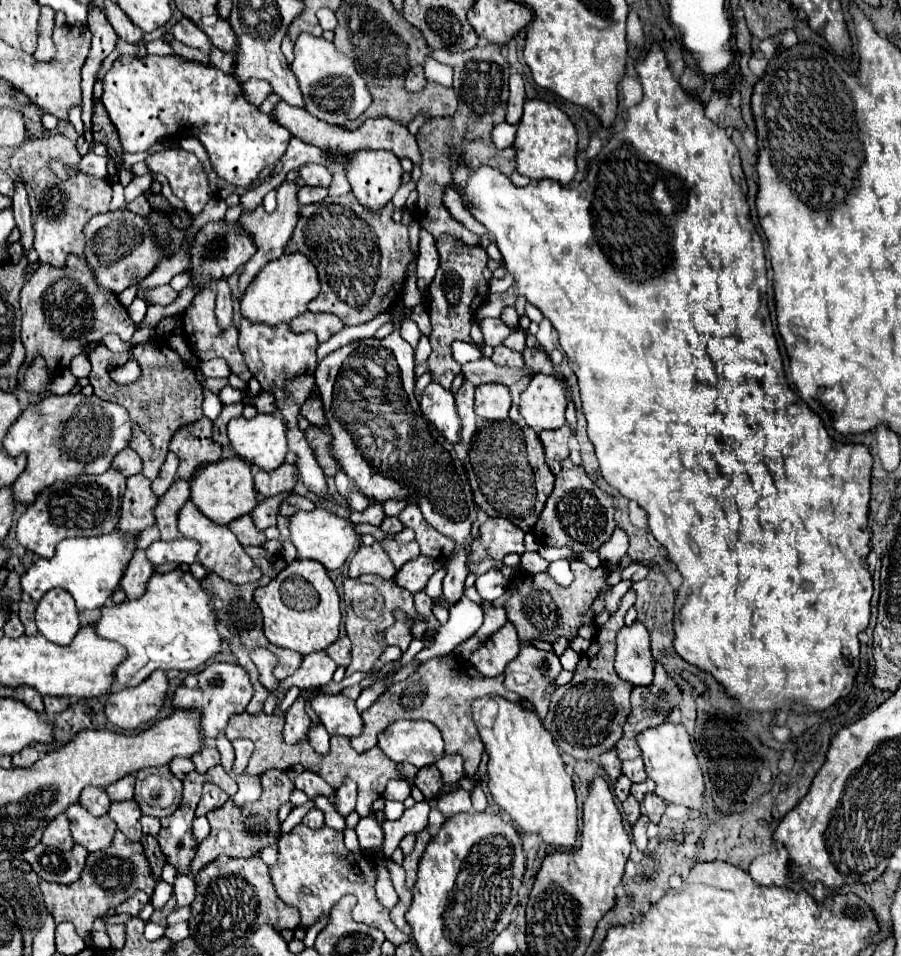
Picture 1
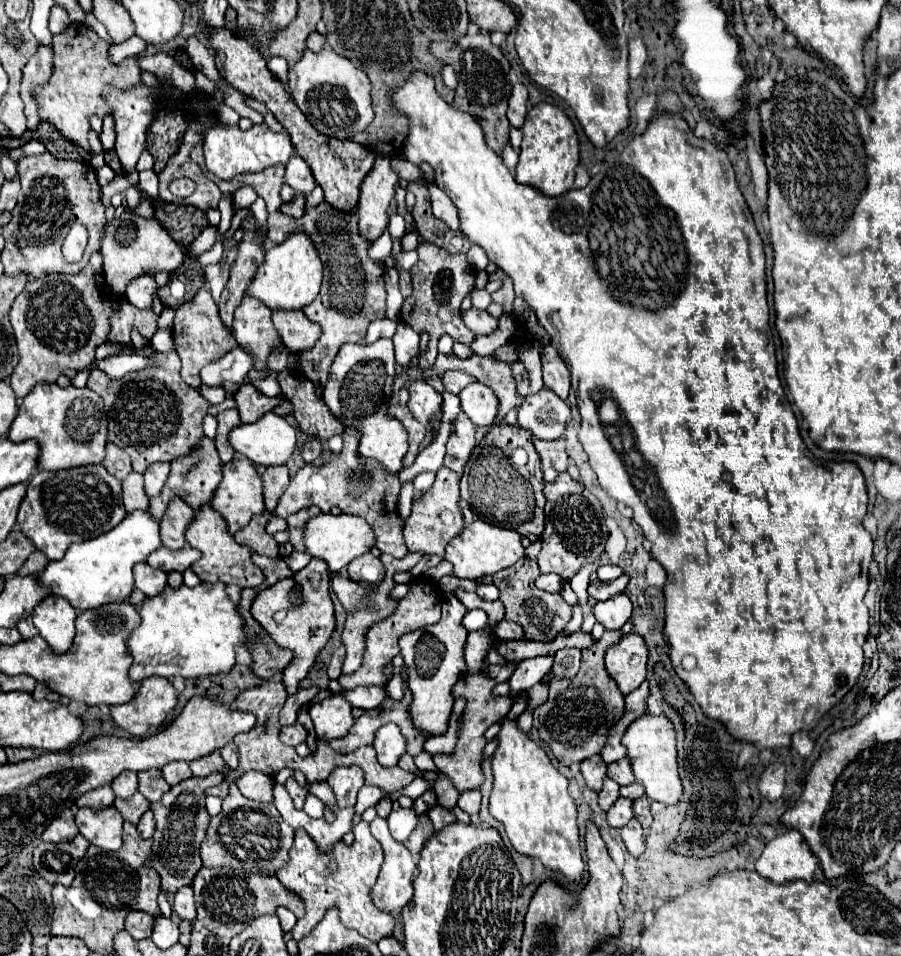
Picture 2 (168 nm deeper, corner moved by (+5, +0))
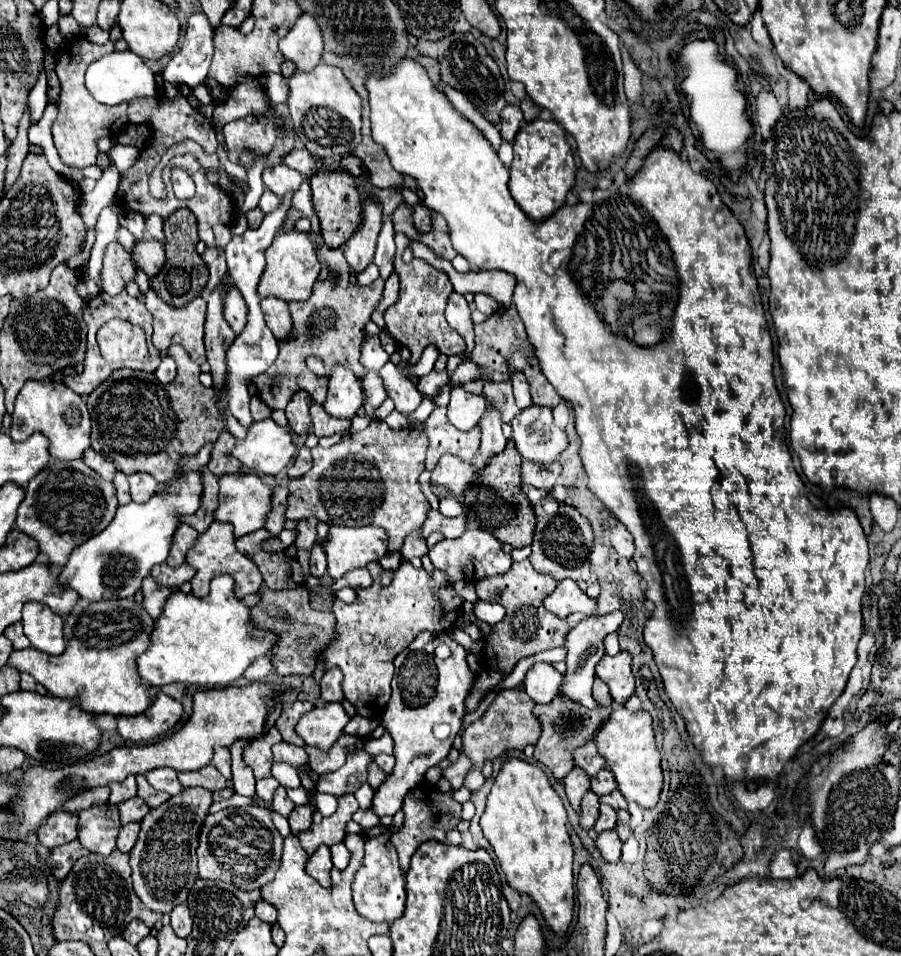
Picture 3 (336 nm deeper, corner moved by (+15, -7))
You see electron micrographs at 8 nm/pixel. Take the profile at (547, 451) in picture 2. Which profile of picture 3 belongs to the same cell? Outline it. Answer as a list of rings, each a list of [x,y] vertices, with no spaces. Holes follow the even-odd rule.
[[[522,461],[520,473],[522,473],[522,487],[530,485],[542,491],[552,491],[552,487],[556,485],[556,473],[548,471],[544,465]]]

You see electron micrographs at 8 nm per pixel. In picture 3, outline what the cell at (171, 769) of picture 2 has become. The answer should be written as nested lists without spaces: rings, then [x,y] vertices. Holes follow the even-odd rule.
[[[162,767],[160,769],[152,769],[152,771],[146,773],[146,779],[148,779],[148,783],[152,787],[156,787],[160,791],[166,791],[170,795],[178,795],[182,791],[182,785],[180,785],[174,769],[166,769],[166,767],[164,769]]]

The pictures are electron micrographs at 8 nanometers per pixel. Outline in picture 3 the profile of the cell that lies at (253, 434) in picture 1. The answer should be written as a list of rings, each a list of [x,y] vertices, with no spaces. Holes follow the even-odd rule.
[[[272,419],[252,423],[246,439],[238,441],[232,455],[256,473],[276,475],[286,469],[294,457],[292,435],[286,427],[276,425]]]

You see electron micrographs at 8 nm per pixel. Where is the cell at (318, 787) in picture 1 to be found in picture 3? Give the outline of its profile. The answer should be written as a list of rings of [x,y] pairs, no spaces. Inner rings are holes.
[[[278,787],[276,793],[274,793],[274,801],[272,801],[272,811],[282,815],[282,817],[288,817],[290,811],[294,809],[294,803],[288,799],[286,795],[286,789],[284,787]]]

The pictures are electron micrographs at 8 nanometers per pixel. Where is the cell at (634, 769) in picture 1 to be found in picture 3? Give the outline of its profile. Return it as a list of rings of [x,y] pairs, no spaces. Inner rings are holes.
[[[604,767],[600,773],[590,777],[590,791],[594,791],[598,797],[608,795],[614,789],[616,789],[616,781],[614,781],[612,771],[608,771],[608,767]]]

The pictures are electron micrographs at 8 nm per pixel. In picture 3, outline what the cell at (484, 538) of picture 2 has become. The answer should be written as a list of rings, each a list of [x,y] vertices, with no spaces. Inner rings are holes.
[[[468,529],[460,539],[444,539],[428,551],[428,557],[434,569],[448,571],[448,575],[452,575],[452,581],[480,581],[484,577],[504,575],[504,571],[508,571],[512,565],[512,557],[502,551],[502,543],[484,529]]]

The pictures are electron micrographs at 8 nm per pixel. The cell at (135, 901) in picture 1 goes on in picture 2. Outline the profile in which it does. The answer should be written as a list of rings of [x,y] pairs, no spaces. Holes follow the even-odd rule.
[[[134,910],[126,916],[126,932],[134,938],[134,940],[142,940],[142,938],[148,938],[150,932],[152,932],[152,922],[154,918],[142,910]]]

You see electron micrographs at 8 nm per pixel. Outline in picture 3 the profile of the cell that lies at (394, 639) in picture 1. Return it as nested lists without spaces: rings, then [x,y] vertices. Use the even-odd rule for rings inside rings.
[[[368,563],[368,571],[374,579],[374,583],[368,589],[356,591],[354,603],[344,603],[340,599],[334,601],[332,611],[336,615],[336,639],[328,643],[328,647],[322,651],[324,659],[324,671],[338,667],[344,673],[344,695],[346,699],[356,707],[358,715],[362,717],[380,717],[388,699],[390,699],[390,679],[394,673],[394,657],[408,647],[414,637],[422,631],[428,633],[442,633],[450,631],[456,625],[460,605],[464,605],[464,599],[454,591],[450,577],[444,571],[434,569],[434,573],[428,573],[426,569],[414,569],[410,563],[402,563],[402,567],[394,573],[390,585],[382,585],[380,575],[384,569],[380,563]]]

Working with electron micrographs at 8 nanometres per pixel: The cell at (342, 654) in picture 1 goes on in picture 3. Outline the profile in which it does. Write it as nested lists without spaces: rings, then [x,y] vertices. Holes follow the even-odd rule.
[[[330,669],[324,673],[320,681],[320,697],[324,701],[344,701],[344,691],[342,691],[342,671],[340,669]]]

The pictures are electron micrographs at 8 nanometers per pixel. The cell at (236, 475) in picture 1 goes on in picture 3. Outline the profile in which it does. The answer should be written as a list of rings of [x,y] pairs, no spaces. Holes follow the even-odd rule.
[[[254,471],[230,473],[220,477],[220,505],[216,509],[216,521],[232,523],[236,537],[262,529],[266,525],[266,515],[270,507],[272,507],[272,487],[268,487]]]

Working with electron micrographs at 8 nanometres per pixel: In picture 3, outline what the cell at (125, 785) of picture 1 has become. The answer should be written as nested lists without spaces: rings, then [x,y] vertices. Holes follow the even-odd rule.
[[[128,775],[122,783],[110,783],[108,785],[110,789],[112,789],[112,795],[110,795],[110,803],[122,803],[122,801],[126,801],[126,799],[130,799],[130,797],[134,797],[136,795],[136,791],[138,791],[138,787],[136,787],[136,777],[134,775]]]

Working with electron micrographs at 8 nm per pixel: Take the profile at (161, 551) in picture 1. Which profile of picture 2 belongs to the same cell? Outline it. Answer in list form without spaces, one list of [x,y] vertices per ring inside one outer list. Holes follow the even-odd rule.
[[[160,546],[158,550],[154,550],[150,556],[148,556],[148,564],[152,568],[160,568],[164,572],[170,572],[170,570],[178,570],[178,572],[184,572],[188,566],[192,566],[196,560],[200,558],[200,552],[192,546],[184,546],[180,550],[172,550],[172,548],[166,548],[166,546]]]

